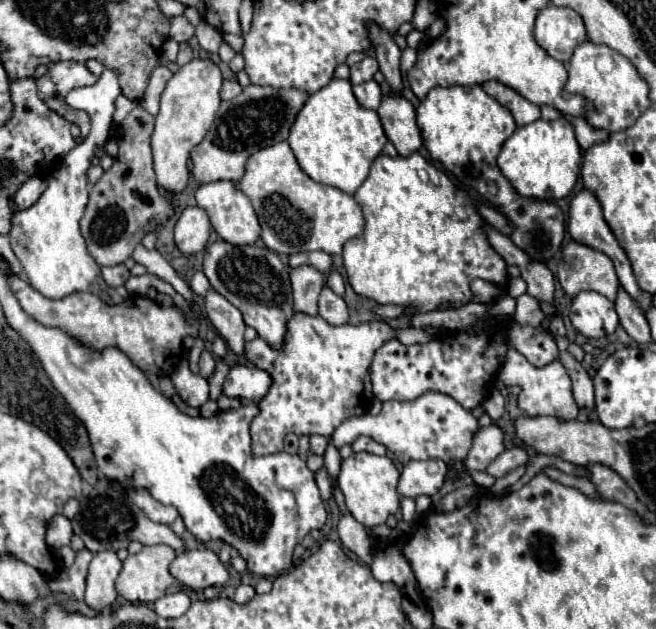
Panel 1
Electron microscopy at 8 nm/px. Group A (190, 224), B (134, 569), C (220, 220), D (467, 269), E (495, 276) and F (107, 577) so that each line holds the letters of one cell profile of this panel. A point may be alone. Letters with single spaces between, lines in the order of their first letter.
A
B
C
D E
F

